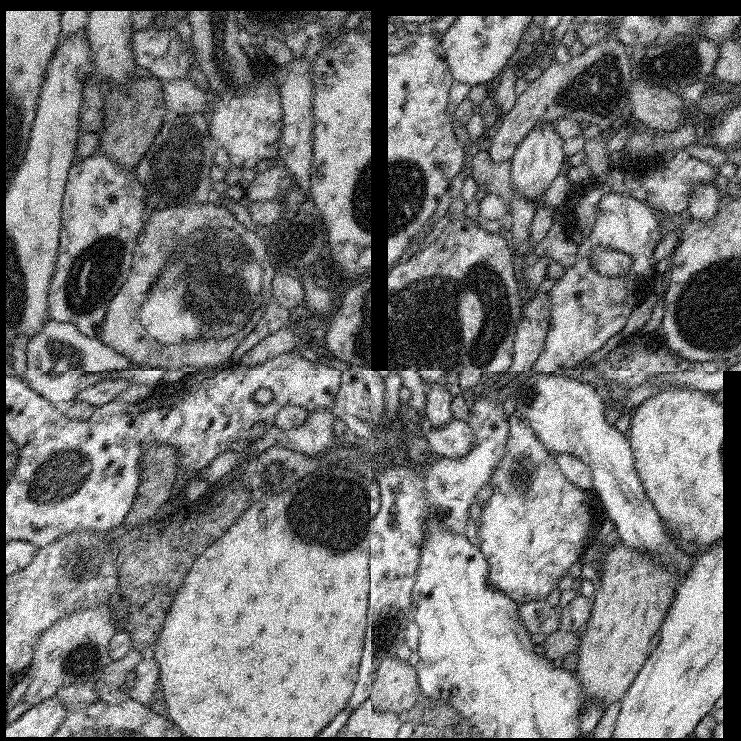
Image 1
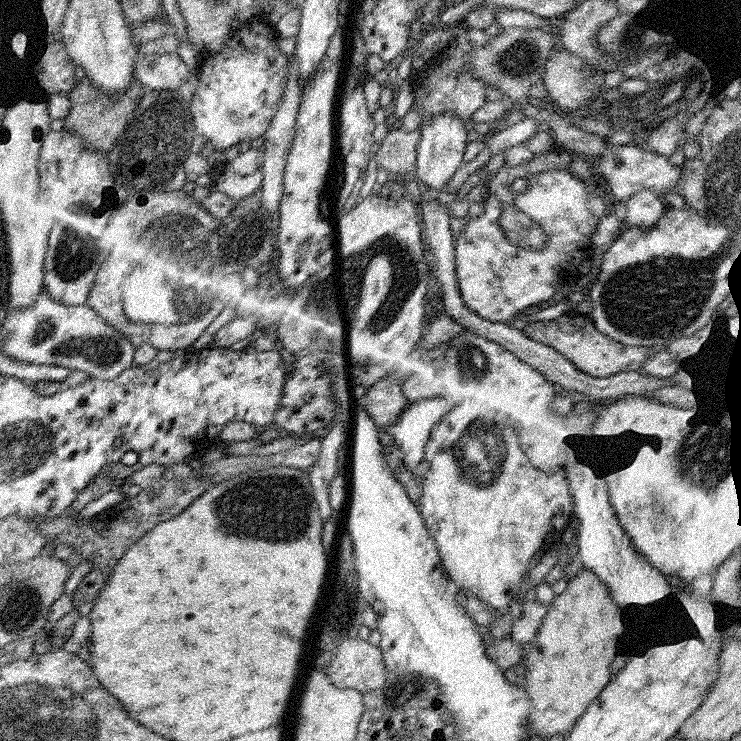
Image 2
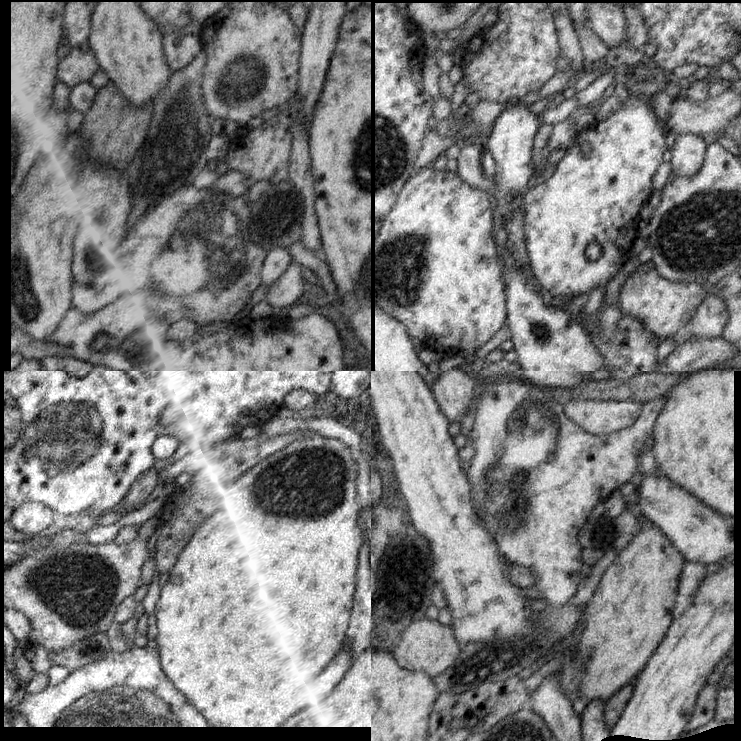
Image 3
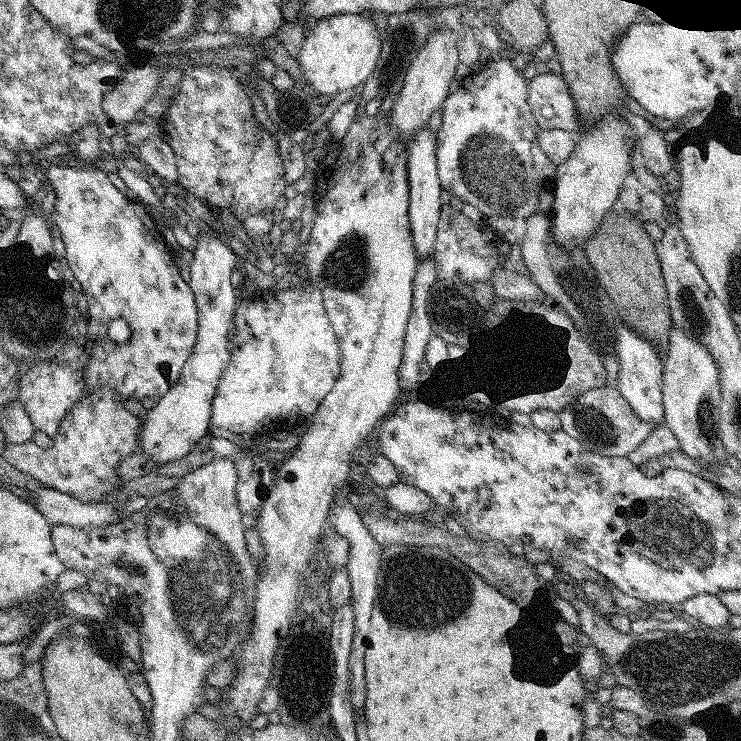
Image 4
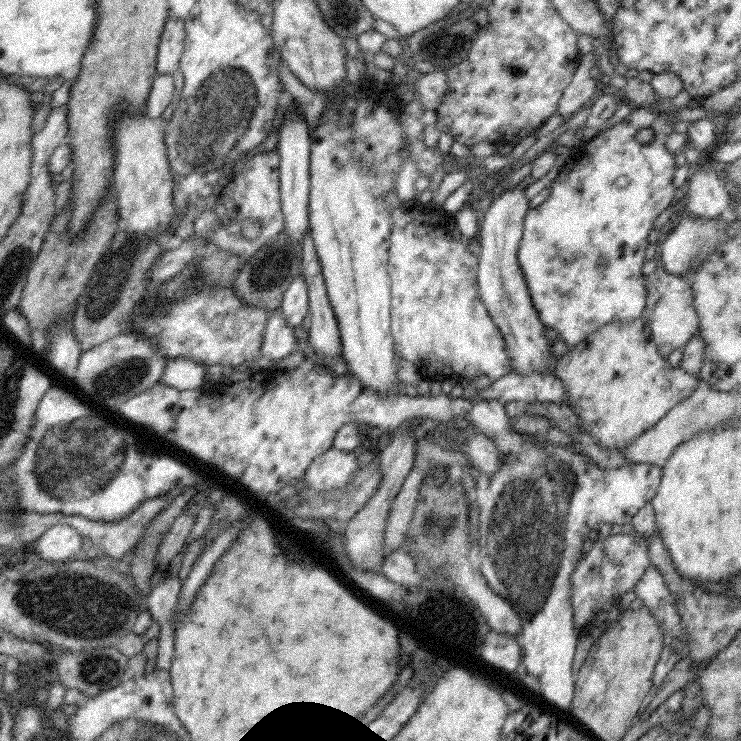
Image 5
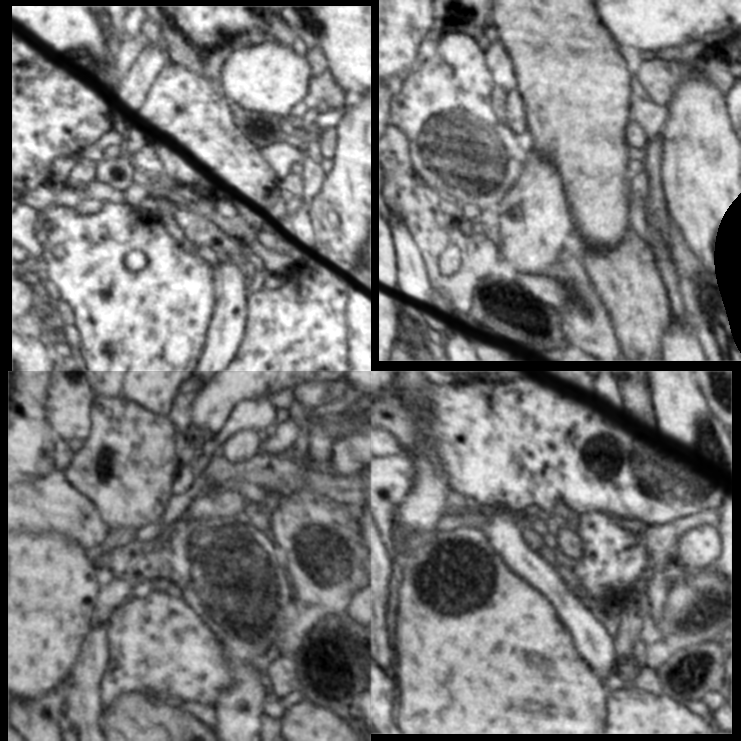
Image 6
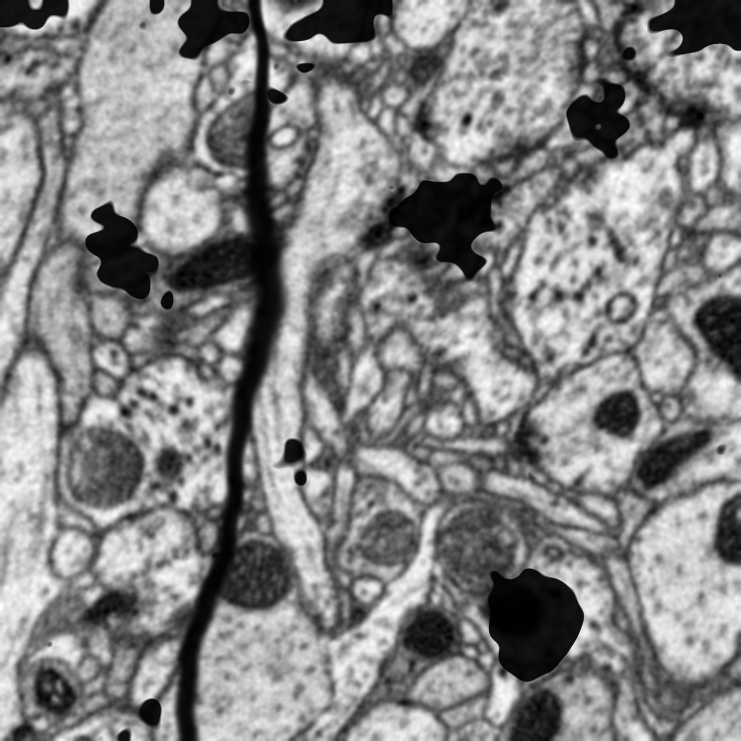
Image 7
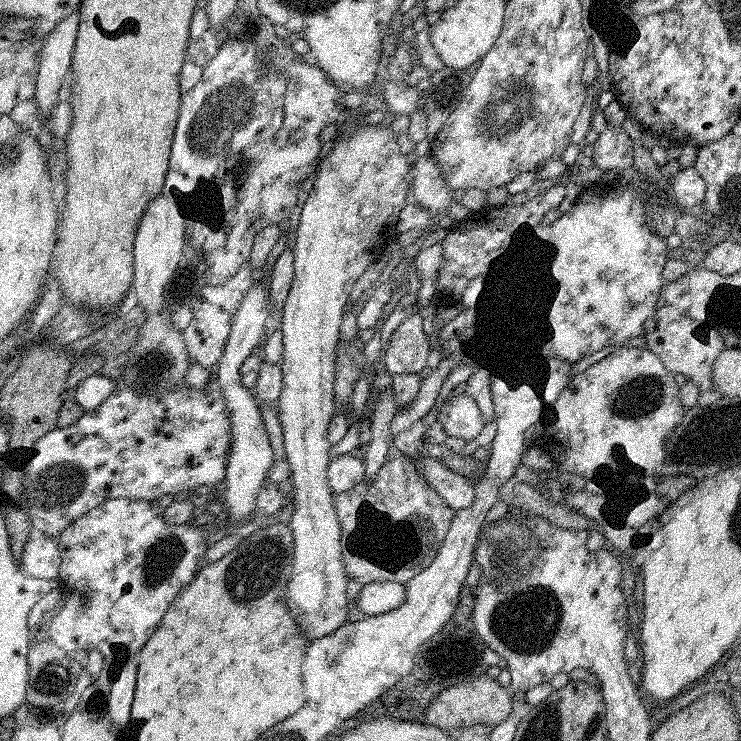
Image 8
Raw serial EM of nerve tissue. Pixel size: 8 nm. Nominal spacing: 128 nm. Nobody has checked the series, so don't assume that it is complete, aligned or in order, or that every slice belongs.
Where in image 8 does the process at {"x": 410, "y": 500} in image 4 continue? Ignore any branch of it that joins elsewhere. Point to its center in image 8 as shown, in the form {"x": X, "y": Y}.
{"x": 345, "y": 473}

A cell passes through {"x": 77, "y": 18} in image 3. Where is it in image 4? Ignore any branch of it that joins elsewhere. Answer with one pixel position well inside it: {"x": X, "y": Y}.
{"x": 654, "y": 152}

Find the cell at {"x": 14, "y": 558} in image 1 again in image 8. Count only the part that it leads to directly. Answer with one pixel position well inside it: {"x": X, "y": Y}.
{"x": 42, "y": 558}

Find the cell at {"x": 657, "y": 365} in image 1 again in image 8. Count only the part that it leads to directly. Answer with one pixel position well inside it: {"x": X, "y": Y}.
{"x": 687, "y": 347}

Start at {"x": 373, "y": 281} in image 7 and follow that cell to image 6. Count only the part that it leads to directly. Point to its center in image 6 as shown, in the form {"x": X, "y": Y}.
{"x": 295, "y": 336}

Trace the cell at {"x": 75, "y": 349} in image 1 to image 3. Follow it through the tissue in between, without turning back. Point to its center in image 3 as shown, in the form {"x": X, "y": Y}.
{"x": 128, "y": 343}

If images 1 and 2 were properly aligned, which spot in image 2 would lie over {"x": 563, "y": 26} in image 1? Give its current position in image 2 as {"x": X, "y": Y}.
{"x": 470, "y": 0}

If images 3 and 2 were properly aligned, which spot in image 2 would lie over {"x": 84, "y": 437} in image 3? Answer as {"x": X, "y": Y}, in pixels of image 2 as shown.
{"x": 38, "y": 453}

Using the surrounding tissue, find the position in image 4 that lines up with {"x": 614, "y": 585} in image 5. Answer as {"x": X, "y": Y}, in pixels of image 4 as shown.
{"x": 106, "y": 635}

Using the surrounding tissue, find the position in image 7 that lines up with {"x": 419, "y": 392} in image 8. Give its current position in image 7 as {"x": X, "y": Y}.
{"x": 406, "y": 386}

